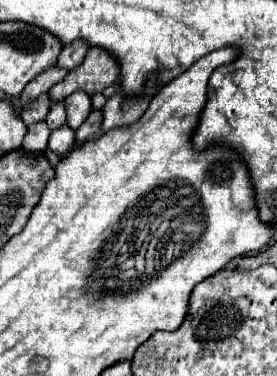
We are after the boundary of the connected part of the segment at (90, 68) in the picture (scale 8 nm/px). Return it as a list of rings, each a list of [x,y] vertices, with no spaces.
[[[91,46],[85,56],[85,62],[79,64],[75,70],[71,70],[67,78],[63,78],[63,82],[57,82],[49,90],[49,96],[53,98],[53,102],[59,102],[79,88],[85,90],[89,96],[93,96],[95,92],[103,92],[107,86],[115,84],[117,76],[119,66],[115,66],[115,58],[111,58],[107,50]]]

